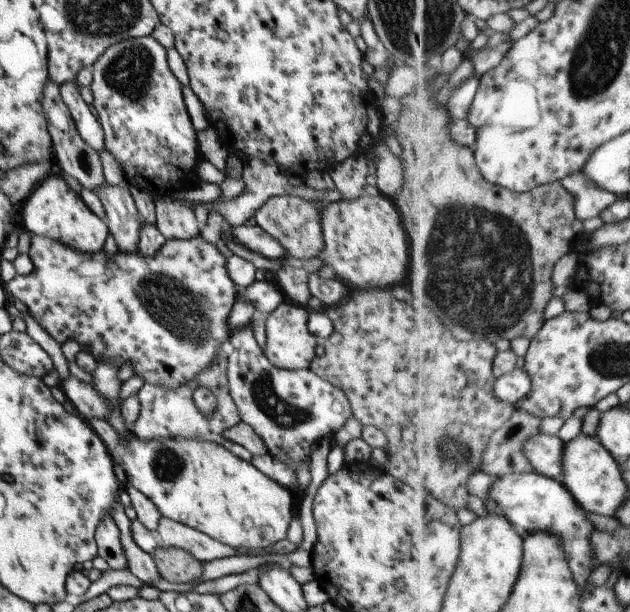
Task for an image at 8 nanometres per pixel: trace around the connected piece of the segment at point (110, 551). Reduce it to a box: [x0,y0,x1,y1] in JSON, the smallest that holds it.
[95,515,127,570]

